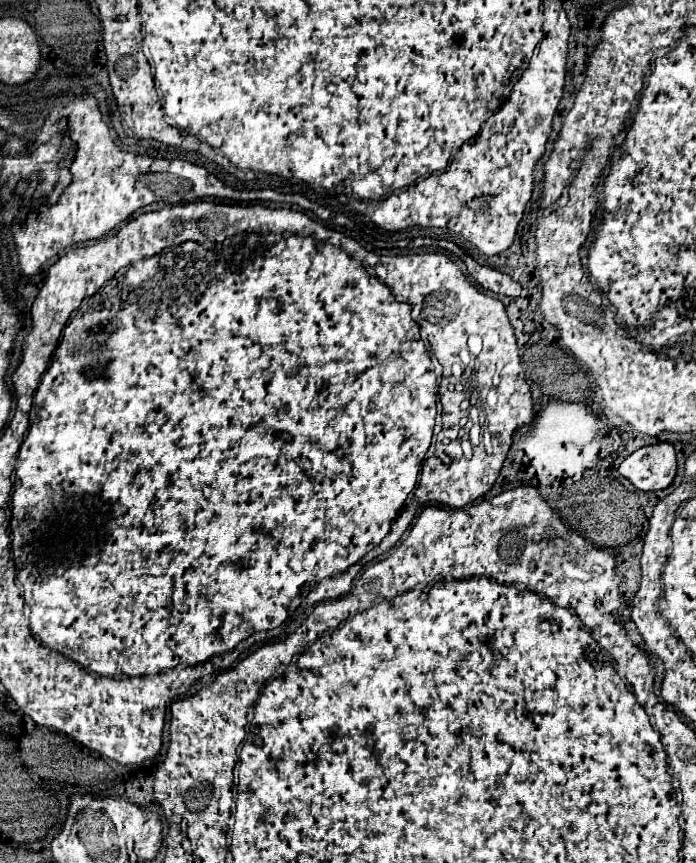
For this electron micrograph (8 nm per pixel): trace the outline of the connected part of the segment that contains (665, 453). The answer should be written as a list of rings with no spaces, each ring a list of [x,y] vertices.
[[[671,443],[641,447],[621,463],[619,473],[639,491],[667,489],[677,473],[675,449]]]

